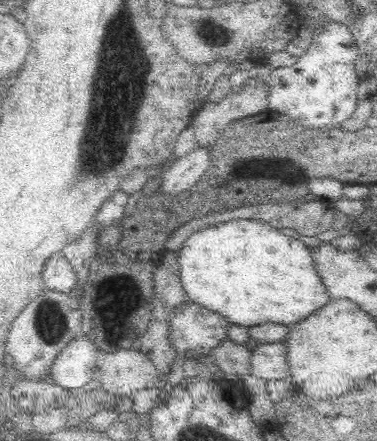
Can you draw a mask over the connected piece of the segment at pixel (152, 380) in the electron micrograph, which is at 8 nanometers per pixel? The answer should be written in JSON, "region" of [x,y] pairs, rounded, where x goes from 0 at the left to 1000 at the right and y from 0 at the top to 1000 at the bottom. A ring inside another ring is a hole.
{"region":[[[318,791],[294,803],[273,800],[260,823],[260,857],[271,878],[318,898],[358,898],[379,880],[411,878],[432,866],[430,848],[361,791]]]}

